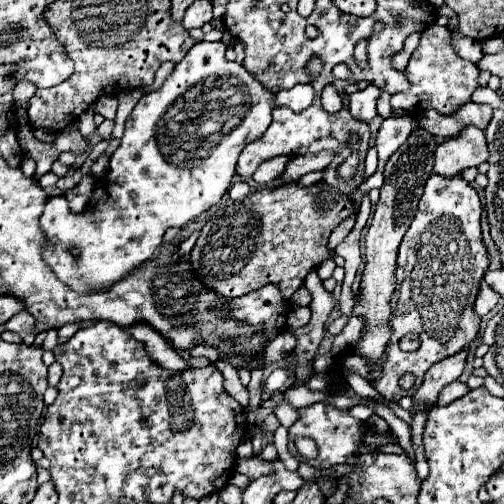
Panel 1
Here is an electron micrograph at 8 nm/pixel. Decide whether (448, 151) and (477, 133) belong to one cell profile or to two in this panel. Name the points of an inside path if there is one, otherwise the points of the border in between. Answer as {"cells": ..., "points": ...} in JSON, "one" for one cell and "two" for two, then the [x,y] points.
{"cells":"one","points":[[462,142]]}

